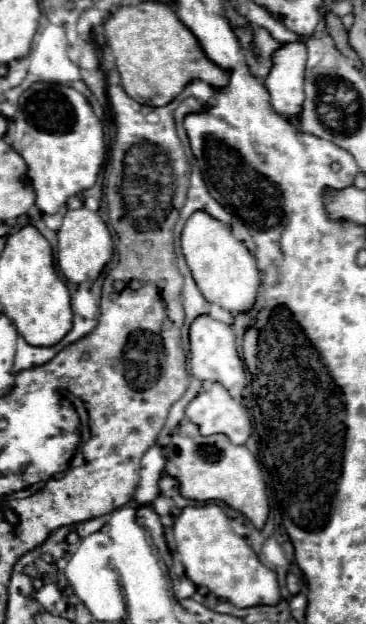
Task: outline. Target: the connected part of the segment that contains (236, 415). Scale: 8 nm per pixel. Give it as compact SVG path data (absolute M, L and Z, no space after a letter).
M211 384L199 392L185 410L187 418L199 426L203 436L225 434L235 444L245 444L251 436L251 418L221 384Z

